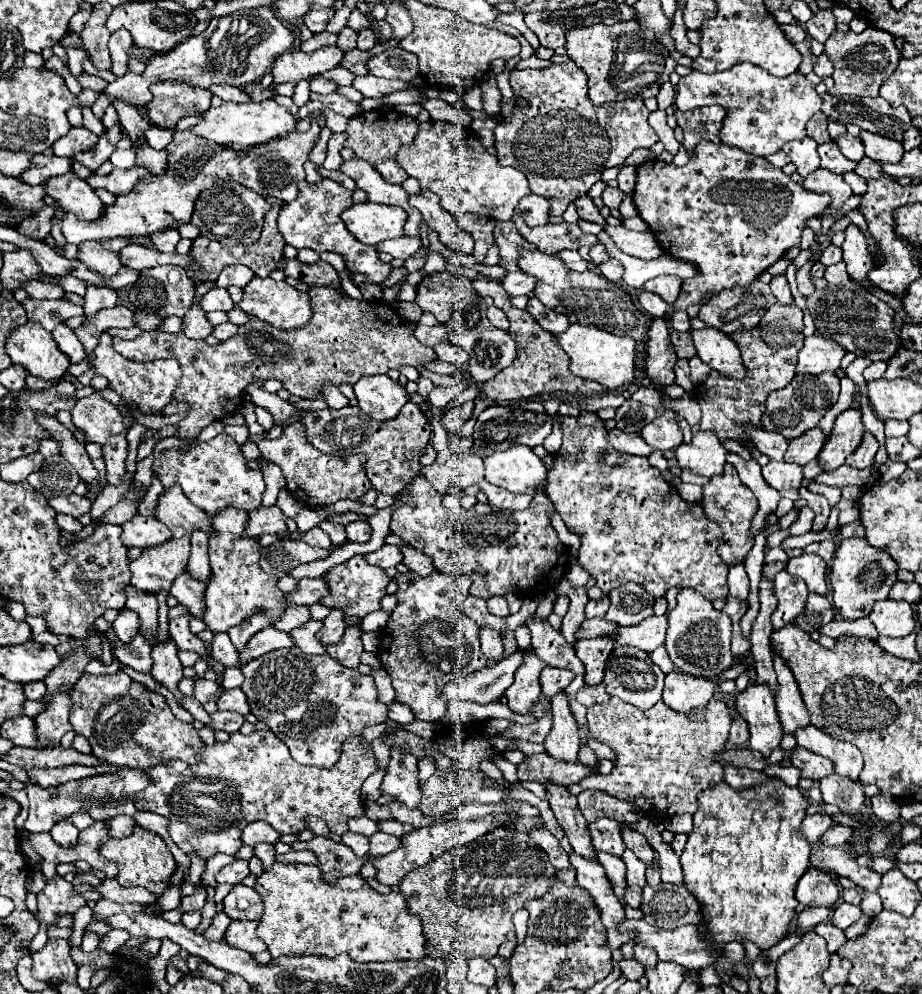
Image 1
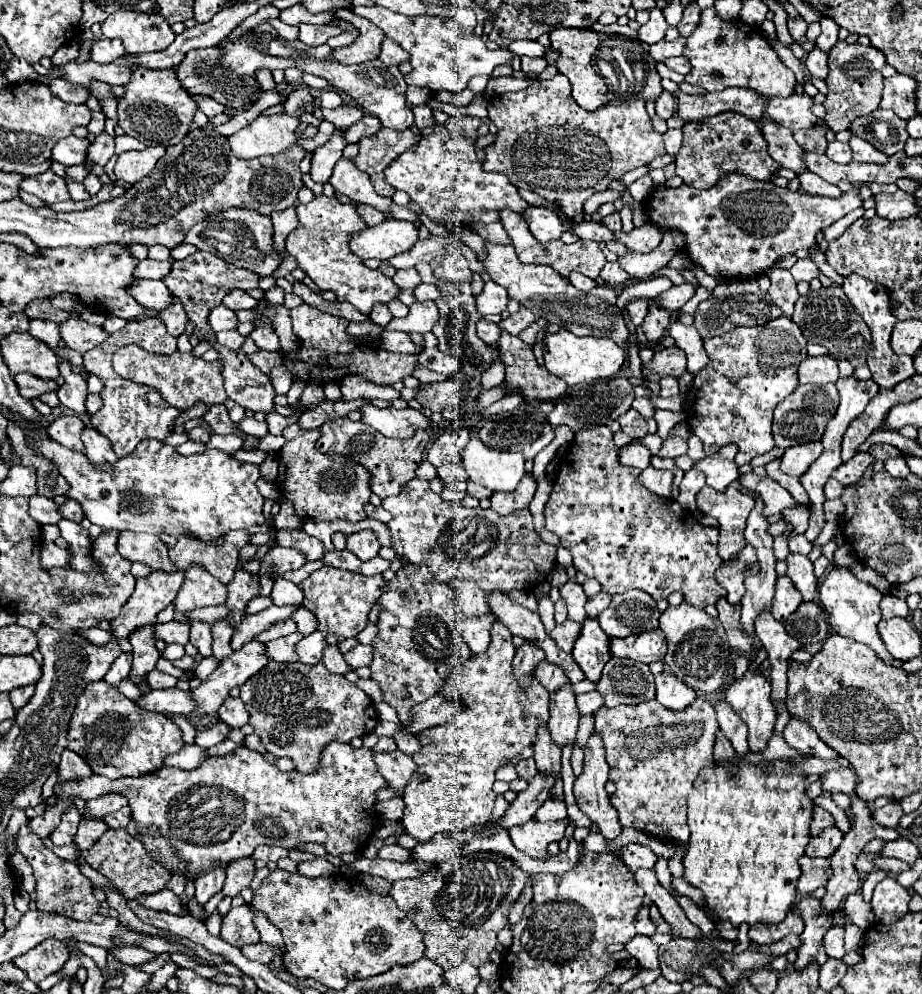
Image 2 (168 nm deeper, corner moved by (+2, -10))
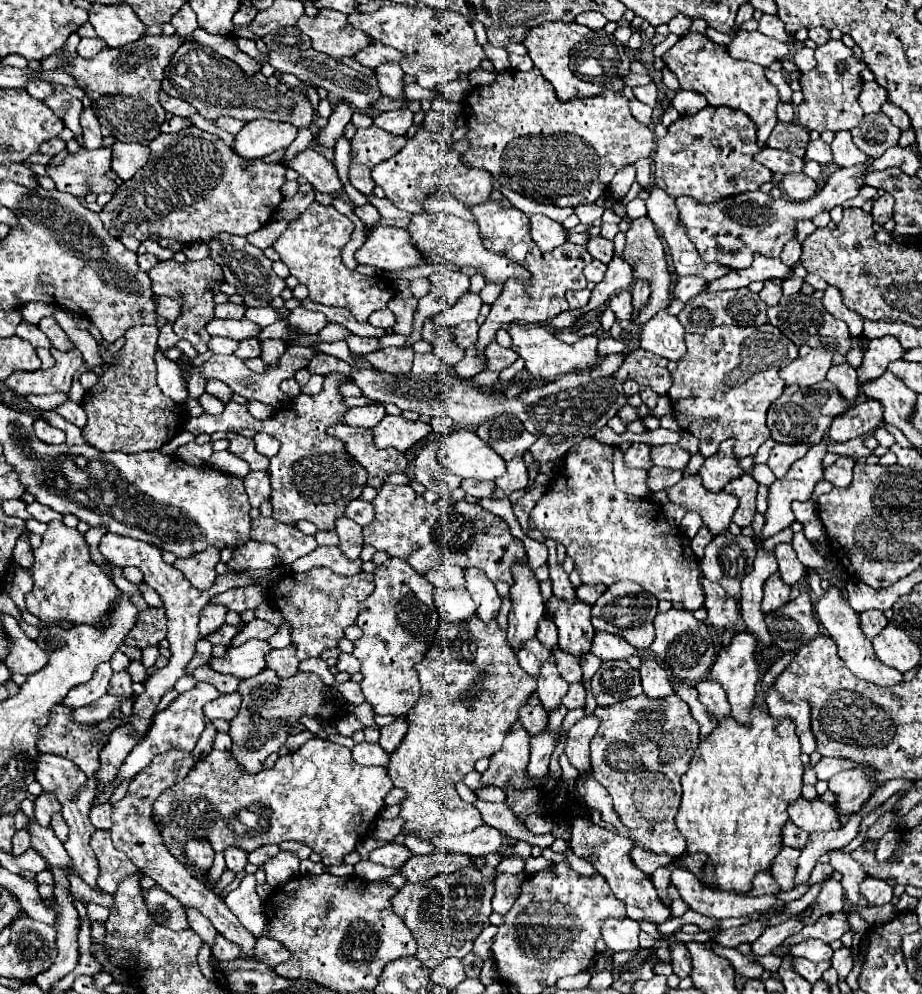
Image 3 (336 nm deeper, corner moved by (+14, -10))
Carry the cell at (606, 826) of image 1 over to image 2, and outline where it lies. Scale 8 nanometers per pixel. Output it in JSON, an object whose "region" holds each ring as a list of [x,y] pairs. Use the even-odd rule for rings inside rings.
{"region":[[[628,844],[622,848],[622,860],[632,872],[636,872],[638,868],[654,868],[658,856],[648,846]]]}

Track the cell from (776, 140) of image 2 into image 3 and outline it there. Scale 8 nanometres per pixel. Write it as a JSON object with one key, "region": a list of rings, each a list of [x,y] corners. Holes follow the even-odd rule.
{"region":[[[686,32],[664,56],[664,64],[676,74],[680,88],[694,90],[706,96],[710,106],[728,106],[742,110],[750,116],[750,120],[756,124],[758,134],[758,146],[764,148],[770,132],[774,130],[778,118],[776,118],[776,104],[780,102],[778,90],[766,80],[766,68],[754,62],[736,60],[728,54],[728,48],[722,44],[716,44],[708,40],[708,36],[698,32]]]}

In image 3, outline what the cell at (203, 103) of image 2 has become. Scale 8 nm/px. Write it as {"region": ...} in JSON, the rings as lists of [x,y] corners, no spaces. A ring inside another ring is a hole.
{"region":[[[160,92],[160,104],[166,108],[166,112],[172,112],[176,116],[192,116],[192,114],[196,114],[192,104],[188,104],[186,100],[180,100],[180,98],[172,98],[172,96],[164,94],[164,92]]]}

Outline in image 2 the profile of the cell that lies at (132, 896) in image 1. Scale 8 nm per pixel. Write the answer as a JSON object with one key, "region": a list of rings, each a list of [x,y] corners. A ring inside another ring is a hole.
{"region":[[[160,890],[154,894],[144,894],[136,898],[142,906],[152,908],[152,910],[160,910],[160,912],[168,912],[168,914],[176,914],[176,916],[186,916],[186,910],[180,902],[180,898],[172,892],[172,890]]]}

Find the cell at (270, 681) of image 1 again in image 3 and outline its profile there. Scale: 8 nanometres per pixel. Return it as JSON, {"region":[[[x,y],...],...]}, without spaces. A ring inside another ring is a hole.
{"region":[[[270,668],[260,674],[246,678],[238,686],[238,694],[242,696],[242,706],[236,718],[230,722],[232,736],[232,754],[248,772],[258,772],[262,762],[278,752],[286,738],[292,734],[292,728],[300,724],[302,716],[314,718],[320,726],[330,724],[344,714],[340,714],[340,702],[328,700],[328,686],[320,680],[318,674],[298,672],[290,678],[280,678]]]}

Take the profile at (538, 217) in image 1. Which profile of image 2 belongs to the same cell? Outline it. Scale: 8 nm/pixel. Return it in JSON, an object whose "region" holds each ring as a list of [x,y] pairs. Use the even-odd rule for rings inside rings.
{"region":[[[530,206],[530,208],[526,208],[524,218],[530,224],[530,232],[540,242],[558,240],[562,236],[562,232],[564,232],[564,226],[562,226],[562,220],[560,220],[558,212],[550,210],[550,208],[534,208],[534,206]]]}

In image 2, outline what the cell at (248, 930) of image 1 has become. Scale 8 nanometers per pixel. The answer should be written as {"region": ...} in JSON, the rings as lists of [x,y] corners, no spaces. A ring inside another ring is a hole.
{"region":[[[258,942],[258,944],[254,944],[254,946],[244,946],[244,948],[242,948],[242,954],[244,954],[246,958],[252,958],[252,960],[256,960],[256,962],[270,964],[270,962],[274,960],[274,956],[278,956],[278,954],[280,954],[280,950],[272,948],[270,944]]]}

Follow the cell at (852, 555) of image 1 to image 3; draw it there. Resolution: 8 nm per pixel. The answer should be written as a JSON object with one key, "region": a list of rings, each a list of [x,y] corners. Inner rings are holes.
{"region":[[[828,586],[828,590],[824,590],[824,594],[820,596],[820,600],[814,604],[814,610],[818,614],[818,620],[822,622],[822,626],[828,630],[828,634],[834,638],[840,658],[844,660],[844,664],[862,680],[874,682],[878,686],[894,686],[896,682],[902,680],[902,672],[898,672],[896,668],[888,668],[884,662],[880,662],[872,650],[872,642],[864,636],[862,628],[860,628],[860,614],[852,610],[848,596],[842,594],[842,590],[838,586]]]}

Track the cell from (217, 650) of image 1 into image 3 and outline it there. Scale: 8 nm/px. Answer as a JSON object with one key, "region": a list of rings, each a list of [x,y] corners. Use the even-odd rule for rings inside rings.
{"region":[[[208,604],[202,612],[200,612],[200,638],[210,636],[212,632],[216,632],[222,624],[224,624],[224,616],[226,616],[226,608],[224,606],[212,606]]]}

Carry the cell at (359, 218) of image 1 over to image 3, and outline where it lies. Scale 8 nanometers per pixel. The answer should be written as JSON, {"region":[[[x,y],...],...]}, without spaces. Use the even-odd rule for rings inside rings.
{"region":[[[376,224],[370,228],[366,242],[354,254],[358,264],[368,264],[380,270],[400,270],[422,264],[420,252],[410,244],[410,234],[404,228]]]}

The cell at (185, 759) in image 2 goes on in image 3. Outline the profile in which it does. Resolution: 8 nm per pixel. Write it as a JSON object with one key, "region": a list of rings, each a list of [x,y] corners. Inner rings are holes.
{"region":[[[176,748],[168,750],[166,754],[154,756],[152,762],[144,770],[140,770],[136,774],[136,778],[130,782],[126,798],[120,800],[112,808],[112,828],[110,828],[112,842],[144,872],[144,876],[150,876],[152,880],[156,880],[156,884],[160,888],[164,888],[168,894],[172,894],[176,900],[180,900],[182,906],[200,910],[212,922],[212,926],[218,932],[222,932],[228,940],[236,942],[242,948],[242,956],[246,956],[248,950],[252,950],[252,944],[256,942],[256,938],[238,922],[238,918],[228,910],[228,906],[224,904],[224,900],[220,896],[216,896],[212,890],[206,890],[206,886],[200,880],[196,880],[176,856],[172,856],[168,852],[168,848],[164,846],[164,842],[160,838],[158,826],[152,818],[152,804],[156,802],[160,792],[164,792],[172,784],[180,782],[194,768],[194,764],[196,764],[196,760],[194,760],[192,752],[184,752],[184,750],[176,750]]]}

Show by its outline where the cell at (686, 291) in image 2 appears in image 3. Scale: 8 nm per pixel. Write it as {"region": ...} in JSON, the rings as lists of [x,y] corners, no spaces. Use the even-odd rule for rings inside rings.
{"region":[[[684,276],[678,278],[676,286],[674,286],[674,298],[680,302],[688,302],[688,298],[696,296],[698,292],[702,292],[706,288],[706,280],[698,278],[698,276]]]}

